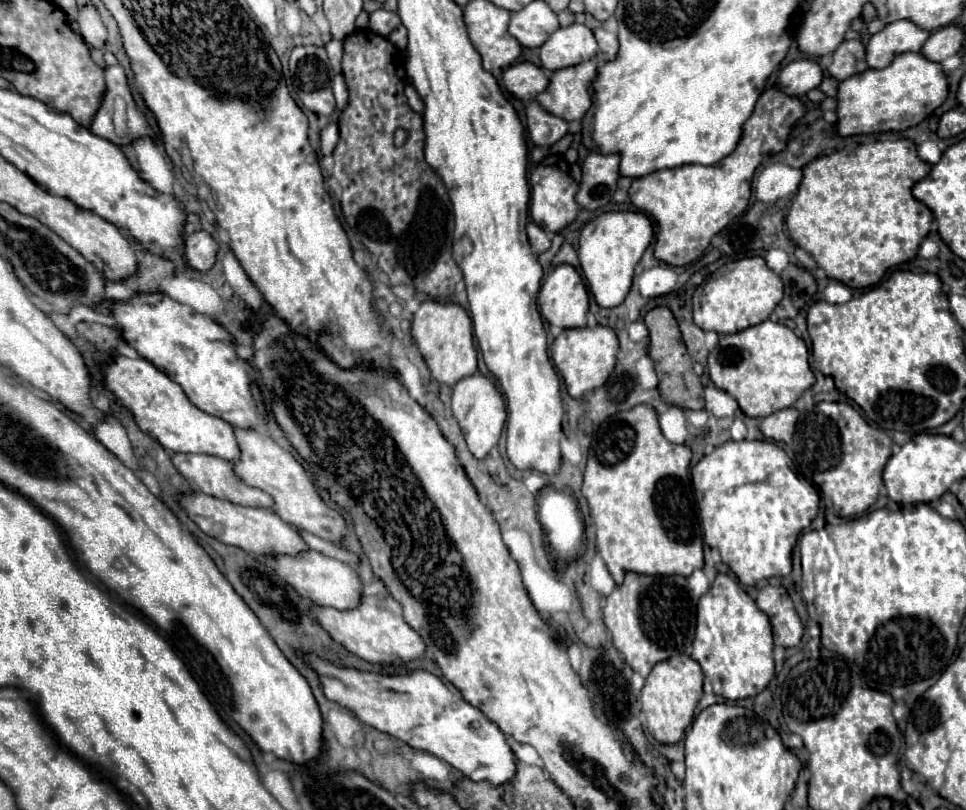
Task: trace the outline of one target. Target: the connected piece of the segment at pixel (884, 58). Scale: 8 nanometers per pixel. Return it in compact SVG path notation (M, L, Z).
M912 21L888 23L882 31L870 37L866 45L866 63L868 67L882 69L892 63L892 59L900 53L918 53L928 37L930 31L916 27Z

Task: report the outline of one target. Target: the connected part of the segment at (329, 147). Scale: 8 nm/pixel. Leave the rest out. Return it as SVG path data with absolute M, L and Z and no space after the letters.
M334 121L328 123L328 127L322 129L320 137L322 137L322 155L332 155L334 147L338 143L338 125Z

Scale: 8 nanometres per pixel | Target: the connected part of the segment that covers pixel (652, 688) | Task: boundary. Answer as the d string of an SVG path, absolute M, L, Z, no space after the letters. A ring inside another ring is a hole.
M676 655L664 663L658 663L650 671L640 701L642 701L642 711L646 715L646 727L658 743L674 745L684 737L686 727L694 719L694 709L702 697L702 684L702 669L688 655Z

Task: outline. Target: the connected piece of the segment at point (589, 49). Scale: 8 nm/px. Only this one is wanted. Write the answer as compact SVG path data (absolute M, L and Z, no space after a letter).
M580 23L560 27L548 41L540 47L542 67L548 71L558 71L592 59L598 53L598 43L594 33Z

